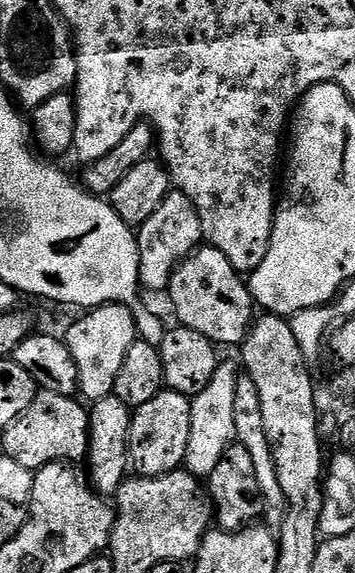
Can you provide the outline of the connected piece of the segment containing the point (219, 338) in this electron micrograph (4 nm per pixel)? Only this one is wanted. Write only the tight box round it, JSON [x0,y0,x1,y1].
[169,244,257,347]

